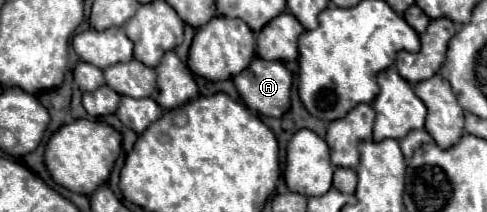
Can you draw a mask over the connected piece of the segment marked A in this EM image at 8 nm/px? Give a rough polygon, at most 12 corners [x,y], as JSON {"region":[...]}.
{"region":[[254,57],[234,77],[244,103],[266,117],[290,109],[292,73]]}

